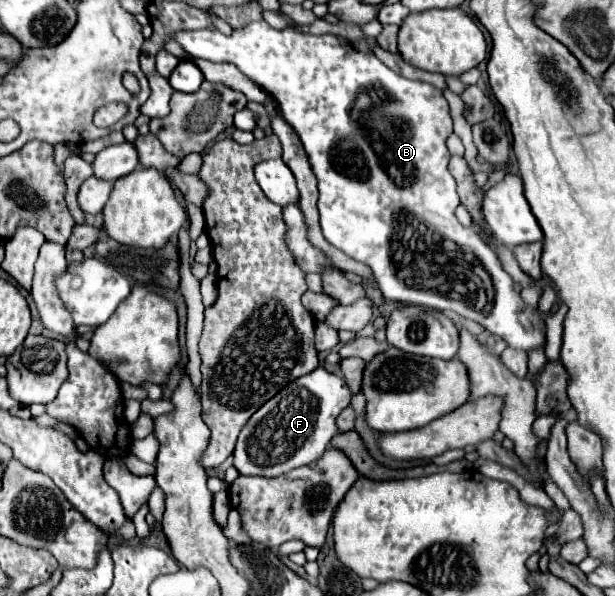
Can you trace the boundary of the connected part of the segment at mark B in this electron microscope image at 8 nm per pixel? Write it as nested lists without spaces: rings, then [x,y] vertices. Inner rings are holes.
[[[266,21],[248,23],[246,27],[234,29],[232,35],[200,29],[178,31],[170,37],[182,45],[188,55],[214,63],[234,63],[246,77],[276,99],[282,117],[298,133],[318,177],[318,211],[324,239],[348,257],[366,263],[374,271],[376,283],[386,299],[404,305],[422,305],[436,311],[450,309],[480,323],[486,331],[504,339],[512,349],[526,353],[538,347],[544,349],[546,323],[540,309],[532,309],[524,303],[522,295],[514,291],[512,277],[502,269],[498,255],[472,227],[460,225],[454,215],[460,199],[454,177],[448,171],[450,153],[446,149],[446,139],[452,133],[452,117],[440,89],[430,83],[402,77],[388,69],[376,55],[356,49],[352,43],[344,43],[336,35],[310,35],[296,27],[278,31]]]

